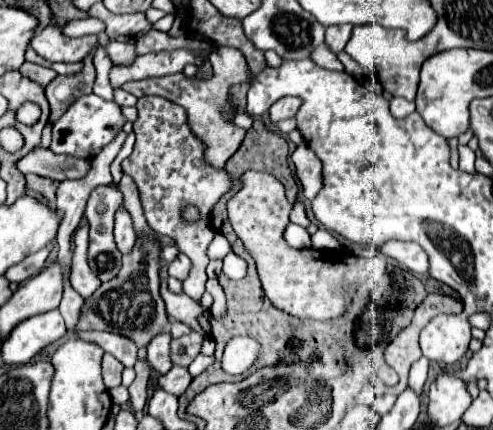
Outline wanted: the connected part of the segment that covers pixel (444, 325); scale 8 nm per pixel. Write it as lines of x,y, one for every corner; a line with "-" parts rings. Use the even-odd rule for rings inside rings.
439,314
421,330
421,352
431,362
455,364
461,360
471,342
471,326
467,322
471,314

